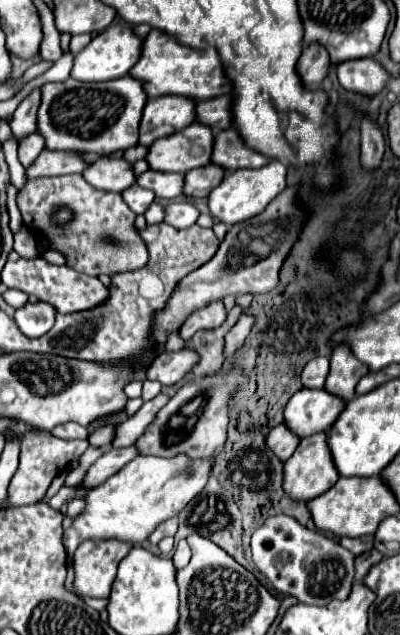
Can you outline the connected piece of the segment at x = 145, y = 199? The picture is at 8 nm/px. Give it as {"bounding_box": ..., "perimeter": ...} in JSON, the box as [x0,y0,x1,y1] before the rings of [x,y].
{"bounding_box":[121,183,155,215],"perimeter":[[[137,183],[129,187],[129,191],[123,191],[121,193],[123,199],[127,201],[127,205],[137,213],[137,215],[143,215],[147,211],[147,207],[153,203],[155,195],[151,189],[145,189],[145,187],[139,187]]]}

